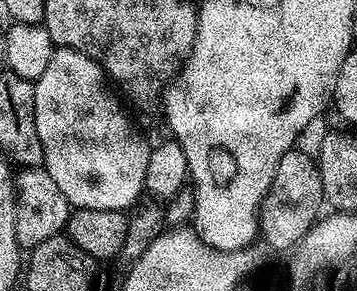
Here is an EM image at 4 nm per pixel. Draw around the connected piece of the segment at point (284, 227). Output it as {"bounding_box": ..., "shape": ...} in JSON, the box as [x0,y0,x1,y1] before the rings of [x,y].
{"bounding_box":[259,149,327,252],"shape":[[[294,149],[283,153],[283,157],[279,160],[279,169],[275,169],[275,177],[271,181],[271,189],[267,189],[265,200],[261,202],[261,210],[259,212],[259,235],[263,240],[264,246],[272,249],[274,252],[285,251],[292,252],[299,241],[303,241],[306,233],[313,228],[314,223],[322,218],[323,210],[321,206],[326,206],[327,200],[323,193],[323,177],[321,176],[321,168],[312,154],[301,151],[302,149]]]}

